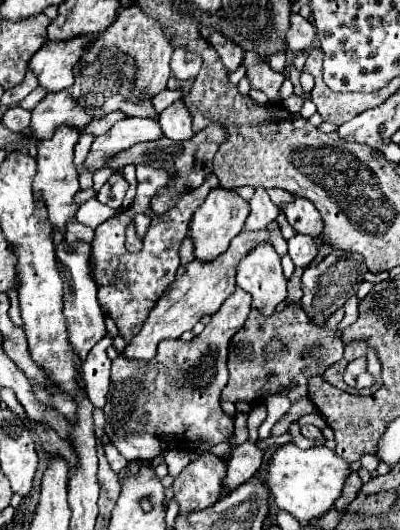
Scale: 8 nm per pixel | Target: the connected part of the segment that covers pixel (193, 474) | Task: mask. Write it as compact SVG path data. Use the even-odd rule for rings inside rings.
M213 454L191 462L173 482L175 500L179 502L181 512L203 510L215 504L219 500L221 480L225 478L225 472L225 460Z

